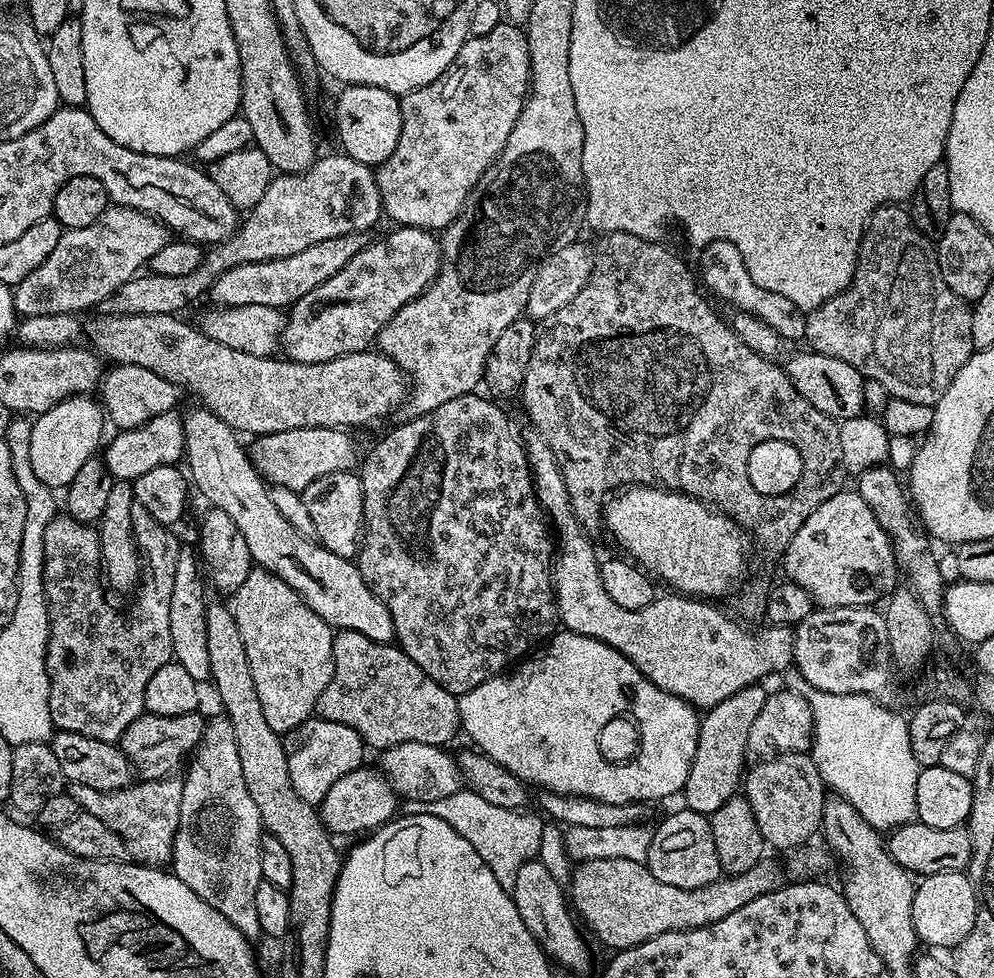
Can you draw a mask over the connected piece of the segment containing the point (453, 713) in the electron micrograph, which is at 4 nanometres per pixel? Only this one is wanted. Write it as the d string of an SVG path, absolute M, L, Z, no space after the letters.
M340 630L332 641L334 674L322 690L315 715L342 722L357 732L369 749L393 748L402 742L426 742L437 746L458 736L460 705L457 697L438 686L395 643L383 644L354 630Z

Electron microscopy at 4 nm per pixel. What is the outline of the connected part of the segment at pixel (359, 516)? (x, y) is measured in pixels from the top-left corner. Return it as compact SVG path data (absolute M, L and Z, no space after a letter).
M352 470L322 474L322 478L314 478L314 482L306 486L302 495L310 522L314 522L314 536L318 543L339 556L355 557L364 527L364 495L359 475Z

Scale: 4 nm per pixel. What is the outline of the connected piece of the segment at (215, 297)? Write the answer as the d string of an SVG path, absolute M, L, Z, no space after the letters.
M351 232L338 238L326 238L326 242L318 242L310 246L310 250L302 250L293 256L262 262L246 262L240 266L234 266L232 270L226 270L226 274L222 274L212 283L211 303L225 308L243 304L261 304L262 306L274 306L281 310L287 309L294 302L298 302L302 294L310 294L314 286L338 274L342 266L346 266L346 262L354 258L354 254L364 249L365 243L365 237L361 233Z

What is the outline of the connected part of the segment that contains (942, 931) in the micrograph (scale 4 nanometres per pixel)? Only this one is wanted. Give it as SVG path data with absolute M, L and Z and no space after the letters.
M943 872L923 877L916 884L914 894L914 930L921 945L929 944L929 949L951 950L970 934L976 925L976 891L972 881L964 872Z

